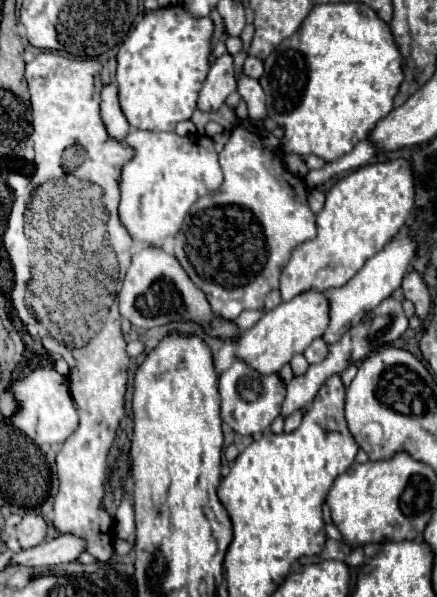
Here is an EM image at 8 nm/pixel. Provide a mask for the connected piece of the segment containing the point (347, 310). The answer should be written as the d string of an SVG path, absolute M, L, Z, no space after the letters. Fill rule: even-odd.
M391 240L381 252L377 252L373 258L367 260L367 264L341 288L331 288L329 292L325 292L327 300L329 300L329 326L323 334L323 340L331 346L337 340L341 340L341 336L345 332L349 332L353 326L357 326L367 312L371 312L373 308L377 308L377 304L381 304L385 298L389 298L393 294L393 290L397 290L401 286L401 280L413 260L413 240Z

